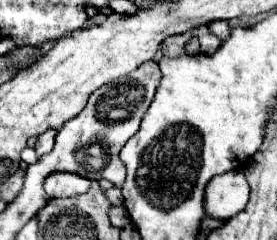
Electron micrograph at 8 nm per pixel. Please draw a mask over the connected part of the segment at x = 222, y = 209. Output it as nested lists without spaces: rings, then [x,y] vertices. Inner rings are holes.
[[[240,169],[216,175],[206,185],[206,213],[216,219],[230,219],[248,203],[248,181]]]

